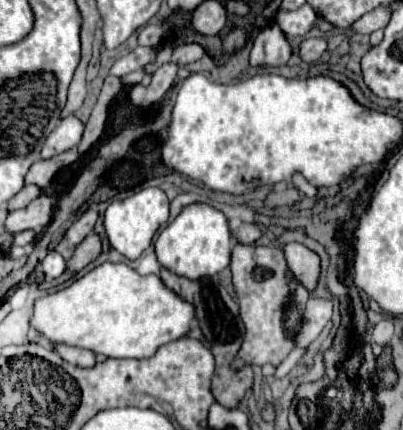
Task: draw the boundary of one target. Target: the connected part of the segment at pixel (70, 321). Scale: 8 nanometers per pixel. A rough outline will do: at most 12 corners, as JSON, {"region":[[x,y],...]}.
{"region":[[102,263],[38,299],[52,343],[148,359],[196,319],[158,275]]}

